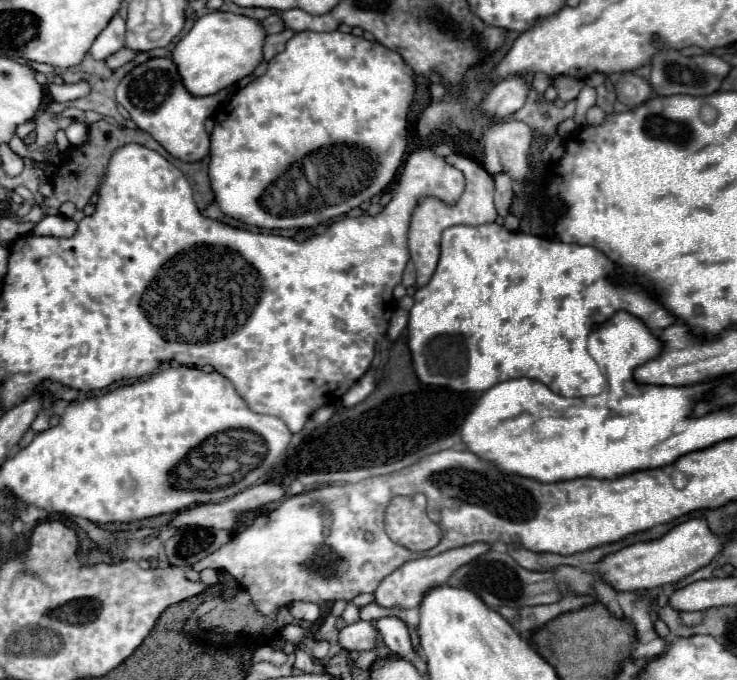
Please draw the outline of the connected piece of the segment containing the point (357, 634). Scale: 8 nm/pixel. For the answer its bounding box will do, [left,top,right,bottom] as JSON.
[339,621,377,651]

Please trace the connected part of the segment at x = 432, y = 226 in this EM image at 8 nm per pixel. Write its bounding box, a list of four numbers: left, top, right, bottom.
[409,155,497,287]

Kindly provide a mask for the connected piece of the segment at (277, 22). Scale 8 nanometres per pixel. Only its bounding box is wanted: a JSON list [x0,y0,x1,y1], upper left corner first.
[261,15,285,33]

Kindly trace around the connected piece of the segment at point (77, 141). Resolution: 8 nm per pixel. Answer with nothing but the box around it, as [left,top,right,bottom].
[65,121,87,145]

